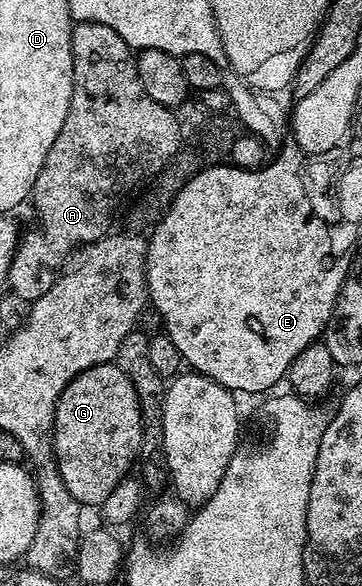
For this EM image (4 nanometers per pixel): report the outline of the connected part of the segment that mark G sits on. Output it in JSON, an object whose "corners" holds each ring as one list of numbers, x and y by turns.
{"corners":[[97,368,65,393,58,411,54,453,63,485,77,503,100,505,130,474,129,466,142,447,141,406,131,381,119,368]]}

